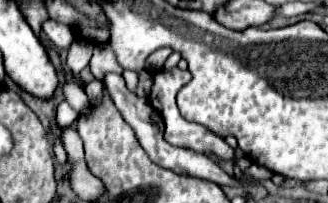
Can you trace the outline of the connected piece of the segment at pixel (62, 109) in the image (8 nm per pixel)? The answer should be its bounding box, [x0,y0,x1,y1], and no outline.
[55,101,79,127]

